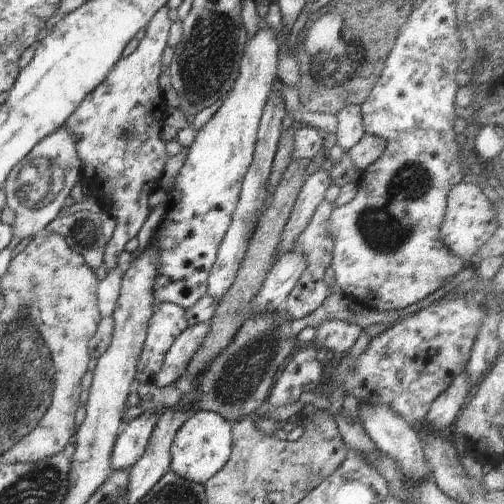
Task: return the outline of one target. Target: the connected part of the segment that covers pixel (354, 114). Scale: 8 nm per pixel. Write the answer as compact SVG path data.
M361 105L345 106L337 115L338 126L335 135L337 145L348 151L356 146L366 134L361 115Z

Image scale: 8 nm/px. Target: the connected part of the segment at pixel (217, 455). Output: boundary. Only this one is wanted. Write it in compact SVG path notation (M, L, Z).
M198 411L188 417L177 430L171 444L170 470L183 479L204 485L224 468L230 458L233 443L231 425L219 414L210 411Z

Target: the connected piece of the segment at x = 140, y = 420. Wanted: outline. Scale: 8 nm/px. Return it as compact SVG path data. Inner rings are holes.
M139 410L136 417L124 424L111 456L114 471L130 468L144 454L158 419L154 411Z

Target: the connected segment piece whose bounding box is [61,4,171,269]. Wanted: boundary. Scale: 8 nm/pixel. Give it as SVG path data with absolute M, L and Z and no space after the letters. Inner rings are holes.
M166 4L154 13L146 27L146 34L139 40L137 48L130 55L121 56L112 66L108 76L94 90L91 90L80 102L79 107L69 116L61 128L69 129L77 138L75 147L81 162L80 181L84 183L106 212L115 218L113 235L107 242L103 263L108 268L118 267L117 256L132 238L138 236L142 224L151 212L148 196L160 189L162 170L170 158L166 153L166 144L160 139L160 132L170 109L166 105L164 92L160 90L158 75L162 66L162 52L167 46L171 21Z

